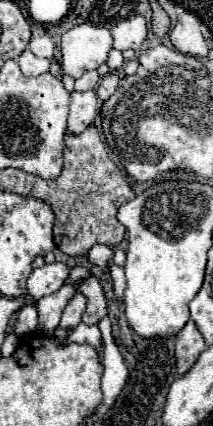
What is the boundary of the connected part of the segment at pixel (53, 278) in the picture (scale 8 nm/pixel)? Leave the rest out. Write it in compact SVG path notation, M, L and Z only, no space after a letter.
M54 262L54 264L46 264L42 268L36 268L30 274L26 288L28 288L30 296L40 300L40 298L60 290L66 278L68 278L68 266L64 266L62 262Z

